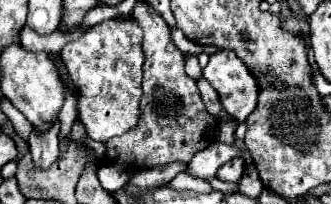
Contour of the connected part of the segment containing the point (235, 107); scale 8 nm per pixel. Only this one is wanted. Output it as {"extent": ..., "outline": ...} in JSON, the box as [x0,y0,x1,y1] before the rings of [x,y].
{"extent":[203,51,257,123],"outline":[[[219,51],[211,55],[203,77],[219,93],[223,109],[243,123],[253,111],[253,105],[257,105],[257,83],[243,61],[233,51]]]}

